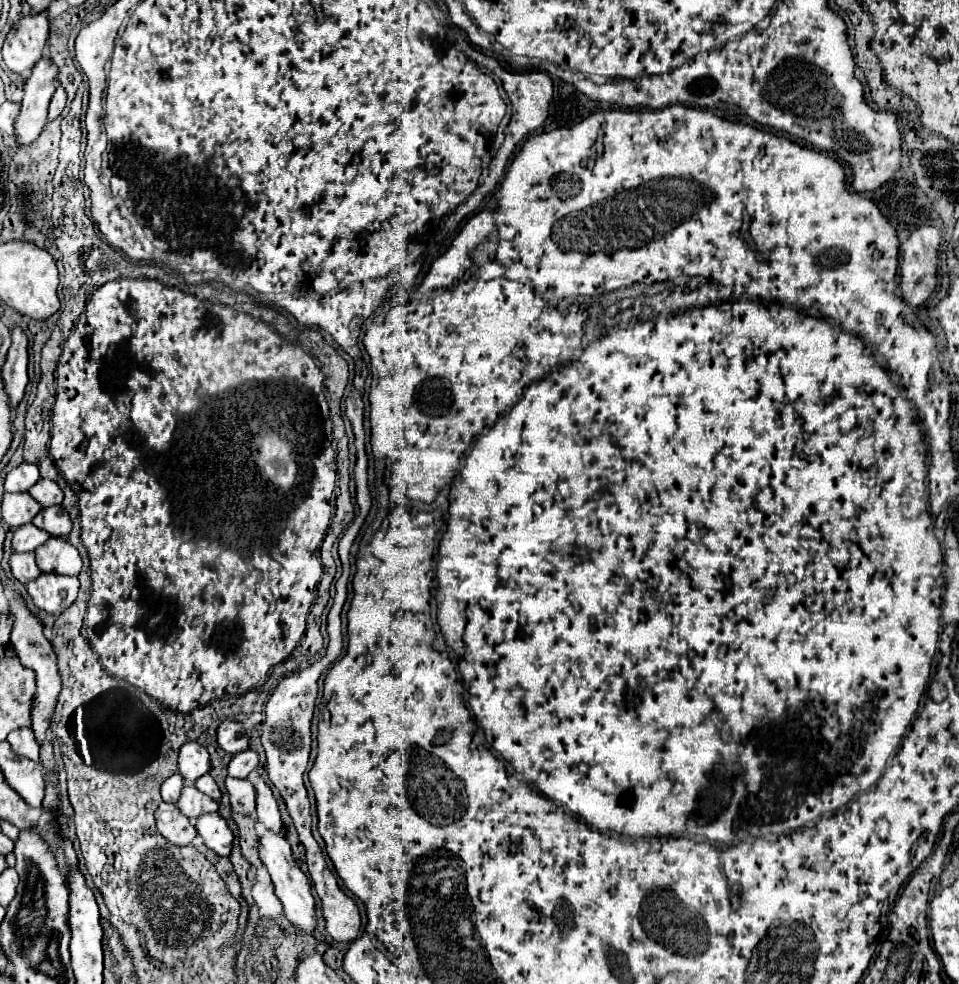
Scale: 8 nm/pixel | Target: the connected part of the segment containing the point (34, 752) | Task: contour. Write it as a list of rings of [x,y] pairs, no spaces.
[[[18,728],[12,734],[8,734],[8,742],[12,744],[12,750],[16,750],[18,756],[26,756],[32,760],[38,760],[38,742],[34,738],[34,732],[30,728]]]

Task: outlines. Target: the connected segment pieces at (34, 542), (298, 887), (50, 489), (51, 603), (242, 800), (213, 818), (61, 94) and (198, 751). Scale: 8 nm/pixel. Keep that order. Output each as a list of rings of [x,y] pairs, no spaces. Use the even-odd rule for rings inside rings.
[[[24,524],[20,528],[14,530],[14,540],[12,540],[12,546],[16,552],[34,552],[40,544],[44,544],[50,536],[36,528],[34,524]]]
[[[270,830],[260,838],[260,860],[264,862],[264,866],[268,868],[270,876],[272,876],[272,882],[274,882],[274,890],[276,890],[276,896],[278,900],[284,904],[284,912],[286,912],[286,918],[298,928],[302,930],[304,934],[314,934],[316,930],[316,902],[314,902],[314,896],[312,896],[312,888],[310,888],[310,880],[306,878],[306,874],[300,870],[300,866],[296,864],[294,856],[292,856],[292,850],[290,850],[290,844],[286,842],[284,834],[272,834]]]
[[[40,478],[30,490],[30,496],[34,500],[38,500],[42,506],[56,506],[56,504],[62,504],[62,490],[60,486],[54,482],[54,480],[48,480],[48,478]]]
[[[40,574],[36,580],[26,584],[28,594],[34,600],[38,610],[44,610],[52,616],[64,612],[78,594],[78,578],[76,576],[60,576],[60,574]]]
[[[226,778],[226,788],[230,794],[230,804],[232,812],[238,814],[254,814],[256,808],[256,790],[250,780],[240,780],[240,778]]]
[[[202,814],[196,822],[196,830],[204,838],[204,844],[214,850],[220,856],[230,856],[234,834],[228,826],[228,822],[218,814]]]
[[[58,86],[58,88],[56,88],[56,92],[54,92],[54,96],[52,96],[52,102],[50,102],[48,120],[58,118],[58,116],[62,114],[62,110],[64,110],[64,104],[66,104],[66,92],[64,92],[64,88],[62,88],[62,86]]]
[[[186,742],[178,754],[178,768],[184,780],[194,782],[210,770],[210,756],[200,742]]]

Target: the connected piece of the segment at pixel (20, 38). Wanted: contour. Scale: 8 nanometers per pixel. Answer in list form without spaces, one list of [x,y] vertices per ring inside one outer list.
[[[32,14],[14,24],[14,28],[8,32],[4,46],[2,46],[2,58],[4,64],[20,76],[28,76],[28,70],[42,58],[42,48],[48,38],[48,14]]]

